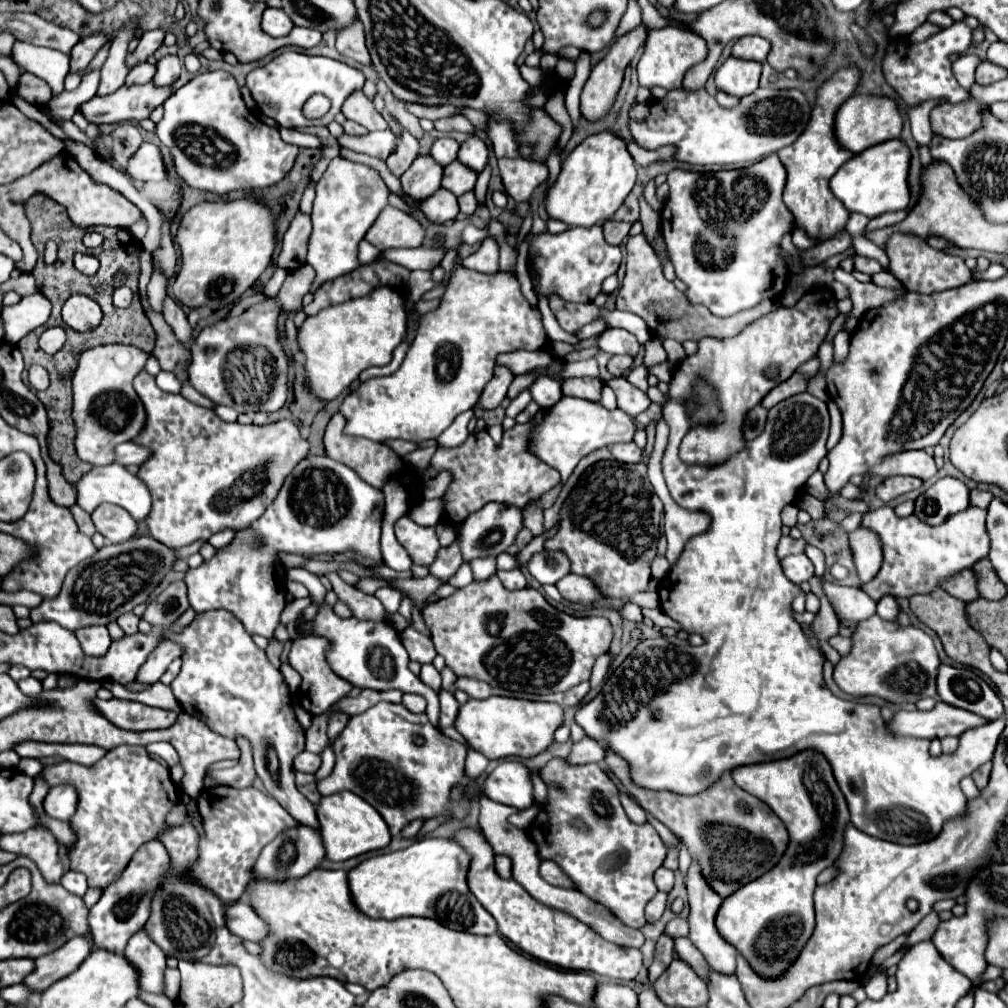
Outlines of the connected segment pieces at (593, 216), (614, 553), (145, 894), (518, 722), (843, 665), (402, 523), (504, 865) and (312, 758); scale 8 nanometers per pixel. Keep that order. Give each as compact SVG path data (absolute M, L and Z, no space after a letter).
M601 132L585 138L561 162L561 172L555 184L547 190L545 210L549 218L561 220L567 226L595 226L613 218L619 206L635 184L635 162L627 152L625 142L611 132Z
M599 460L589 466L577 486L571 490L559 510L559 522L555 536L545 540L545 550L565 550L571 558L571 572L591 578L611 598L629 600L637 592L647 590L651 578L651 562L659 542L659 522L663 514L663 502L655 494L645 464L621 464L617 460Z
M147 842L135 852L133 860L125 868L125 874L117 882L107 886L99 902L89 910L89 928L91 928L91 940L95 948L123 954L135 930L141 930L141 926L145 926L149 918L149 904L151 904L153 890L157 886L159 876L167 870L167 866L169 866L169 856L163 844L159 842Z
M489 696L485 700L469 698L457 714L455 728L463 734L463 738L479 750L489 760L505 758L505 756L521 756L529 758L543 752L551 740L553 732L563 720L563 708L549 702L533 702L533 700L519 700L507 696Z
M873 614L857 624L851 636L851 652L841 656L841 660L835 664L833 680L847 694L873 694L895 706L901 706L907 702L915 704L927 696L937 696L937 666L939 654L929 634L917 626L901 626L897 620L883 620Z
M403 514L395 522L395 536L399 544L407 548L415 564L431 564L435 560L435 554L439 550L439 540L433 526L417 526L409 518L409 514Z
M495 856L495 870L501 878L511 878L511 862L505 856Z
M303 750L303 752L297 754L297 758L293 760L293 766L295 766L295 770L299 770L299 772L311 772L311 774L315 774L317 768L321 766L321 756Z

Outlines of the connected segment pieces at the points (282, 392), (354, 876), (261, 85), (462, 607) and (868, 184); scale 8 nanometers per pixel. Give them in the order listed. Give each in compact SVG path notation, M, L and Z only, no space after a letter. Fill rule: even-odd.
M267 300L263 304L255 304L245 310L237 318L221 320L213 326L207 326L199 332L191 346L191 366L189 366L189 384L201 392L203 396L211 398L215 404L225 404L235 408L239 414L253 414L253 412L273 412L285 404L287 398L287 356L283 352L283 344L277 336L277 316L279 306L275 300Z
M425 838L409 848L371 856L347 874L351 898L357 910L369 918L395 920L401 916L425 916L451 930L491 936L497 932L497 922L485 912L465 882L469 858L471 856L449 838Z
M287 50L279 56L275 56L271 62L267 62L265 66L259 66L255 70L251 70L247 74L247 88L253 96L253 100L257 102L259 110L265 116L275 118L281 126L285 128L301 128L301 126L327 126L329 122L333 122L335 114L341 112L343 102L349 98L349 94L361 90L365 84L365 78L361 74L361 70L355 70L343 62L331 60L331 58L323 58L323 56L307 56L307 54L297 54L293 50ZM321 92L331 100L331 110L319 118L319 120L307 120L301 114L301 106L303 102L315 94Z
M497 574L423 610L435 650L457 676L479 678L513 692L555 694L589 680L595 660L609 650L611 624L601 616L577 618L553 608L537 590L505 590Z
M887 140L883 144L875 144L873 148L867 148L861 154L849 158L837 170L837 174L829 182L831 192L837 200L843 202L849 212L859 212L867 218L877 218L885 212L905 210L909 206L909 158L909 148L901 140Z

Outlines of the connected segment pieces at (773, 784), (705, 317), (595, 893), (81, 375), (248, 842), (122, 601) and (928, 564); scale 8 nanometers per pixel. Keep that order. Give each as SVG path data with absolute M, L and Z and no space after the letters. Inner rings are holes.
M805 750L791 758L753 766L739 766L731 770L731 774L737 786L769 804L785 822L791 842L785 856L771 872L745 884L737 894L723 900L717 912L717 932L737 948L761 978L775 980L797 960L815 930L815 878L839 856L849 810L829 760L817 750Z
M637 234L637 236L629 236L627 242L627 272L621 284L621 290L617 294L617 310L625 310L625 312L633 312L637 316L641 316L649 330L653 334L657 334L661 340L663 338L675 338L677 342L685 342L685 340L699 340L705 336L715 336L715 338L731 338L733 334L739 334L747 324L751 324L753 320L777 310L781 306L779 300L763 300L761 304L757 304L755 308L743 310L735 316L729 318L719 318L713 316L705 306L699 304L691 304L685 294L681 294L673 282L669 282L663 276L661 264L653 252L653 248L649 246L645 234Z
M553 758L543 768L543 780L549 782L549 806L539 814L537 824L531 828L531 838L541 850L539 852L541 860L555 860L563 868L563 872L573 878L579 892L605 904L615 916L621 918L623 924L631 928L641 928L645 924L643 908L657 894L653 874L659 866L663 866L665 856L667 856L667 846L659 838L657 830L649 822L639 826L627 818L621 806L621 800L619 800L617 786L597 764L573 766L565 758ZM573 818L583 818L589 824L589 834L571 828L569 822Z
M105 344L89 348L81 354L73 374L73 422L77 428L75 448L83 462L105 466L113 462L113 448L133 440L145 426L145 408L135 394L131 382L143 370L149 354L135 346Z
M213 786L205 788L199 798L199 812L203 814L205 838L199 840L199 862L193 868L193 876L205 888L213 890L223 904L235 902L243 896L247 878L263 850L283 828L297 826L285 808L275 802L275 798L261 794L257 788L229 788L229 786Z
M137 536L129 542L107 544L95 556L73 566L65 576L61 594L55 600L43 600L41 606L33 608L31 620L33 624L51 620L67 630L91 624L109 624L121 614L131 612L137 604L147 602L175 562L175 550L169 550L153 536Z
M883 506L875 512L867 512L861 524L875 530L883 542L881 570L871 582L863 586L863 590L873 600L879 600L885 594L899 598L929 594L939 588L941 580L949 580L965 568L971 568L989 552L989 536L985 532L985 510L981 508L969 506L967 510L951 516L941 526L929 526L925 522L919 522L915 516L897 518L893 508Z

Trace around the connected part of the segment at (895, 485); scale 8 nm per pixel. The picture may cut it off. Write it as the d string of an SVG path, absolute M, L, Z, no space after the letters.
M889 476L881 486L875 488L875 492L883 502L889 502L889 500L893 500L909 490L921 488L921 486L923 486L923 480L919 480L915 476Z

